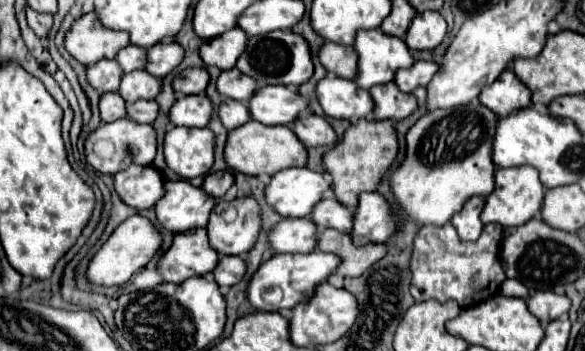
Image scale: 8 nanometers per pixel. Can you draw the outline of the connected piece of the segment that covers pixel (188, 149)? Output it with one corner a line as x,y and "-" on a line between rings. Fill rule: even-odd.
174,126
164,138
166,164
182,178
206,176
214,164
214,142
210,128

